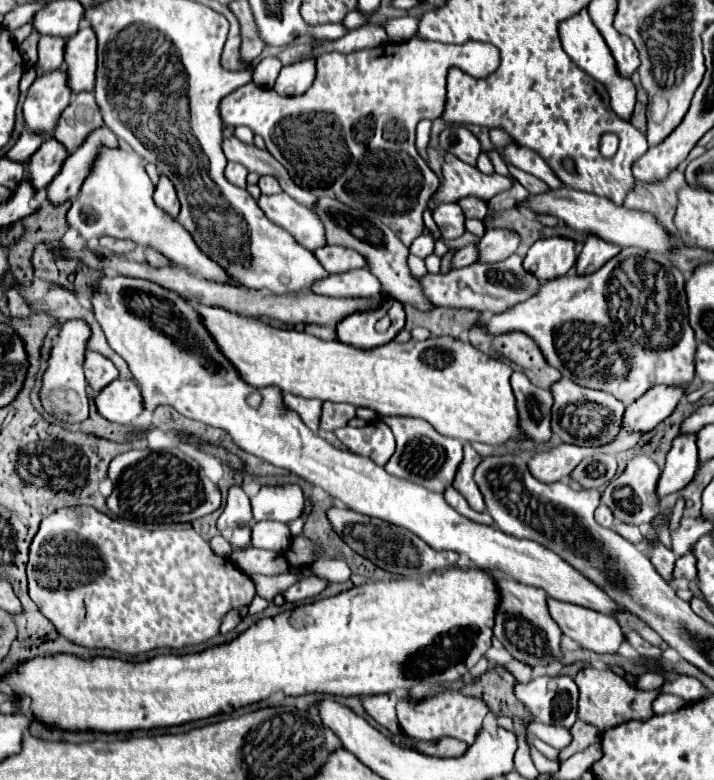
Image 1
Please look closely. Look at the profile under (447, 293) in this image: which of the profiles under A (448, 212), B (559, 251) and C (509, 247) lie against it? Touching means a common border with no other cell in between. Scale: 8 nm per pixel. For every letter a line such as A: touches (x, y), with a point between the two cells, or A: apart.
A: apart
B: touches (529, 271)
C: touches (497, 261)

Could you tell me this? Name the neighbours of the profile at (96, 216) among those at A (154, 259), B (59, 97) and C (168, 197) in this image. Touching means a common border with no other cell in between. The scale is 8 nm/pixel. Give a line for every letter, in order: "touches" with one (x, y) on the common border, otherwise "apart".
A: touches (159, 252)
B: apart
C: touches (159, 205)

